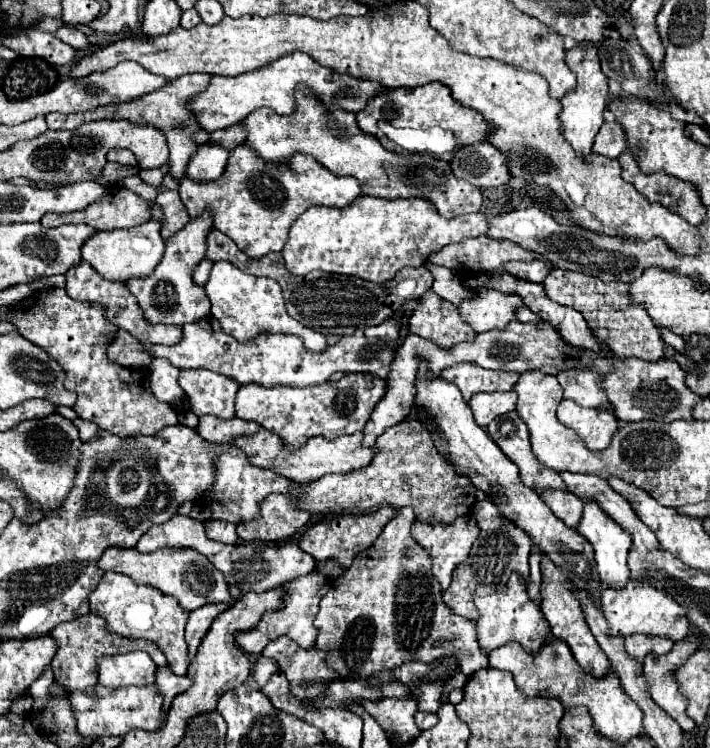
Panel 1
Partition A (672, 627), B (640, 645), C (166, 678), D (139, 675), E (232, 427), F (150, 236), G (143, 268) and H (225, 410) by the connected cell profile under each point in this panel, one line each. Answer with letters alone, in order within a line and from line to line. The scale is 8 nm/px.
A
B
C
D
E
F G
H

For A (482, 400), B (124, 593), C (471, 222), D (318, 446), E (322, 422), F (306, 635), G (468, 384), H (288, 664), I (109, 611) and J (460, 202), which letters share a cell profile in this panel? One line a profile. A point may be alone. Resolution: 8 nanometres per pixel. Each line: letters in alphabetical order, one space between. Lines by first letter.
A
B I
C
D
E
F
G
H
J

